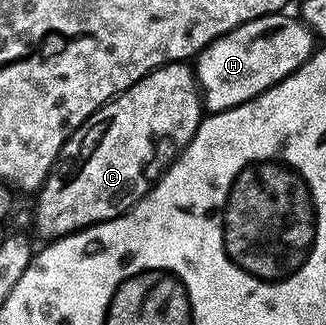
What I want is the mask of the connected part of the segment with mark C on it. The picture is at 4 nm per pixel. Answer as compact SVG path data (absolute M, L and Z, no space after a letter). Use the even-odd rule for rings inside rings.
M189 63L165 64L140 78L140 82L128 86L128 90L97 108L62 145L54 167L36 193L38 201L34 204L34 224L39 234L45 238L68 236L81 228L88 228L127 212L133 204L146 197L154 181L185 150L202 119L202 94L198 77Z

